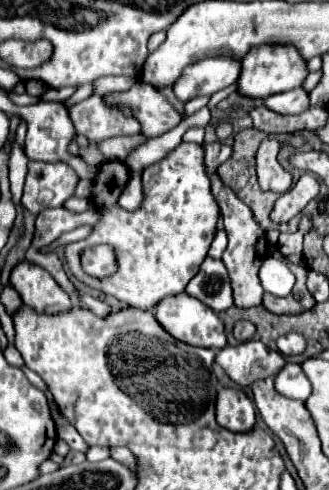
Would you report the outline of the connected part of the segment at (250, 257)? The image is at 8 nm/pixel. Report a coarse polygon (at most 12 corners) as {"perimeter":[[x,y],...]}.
{"perimeter":[[211,184],[229,236],[237,308],[259,306],[267,234],[231,188]]}

